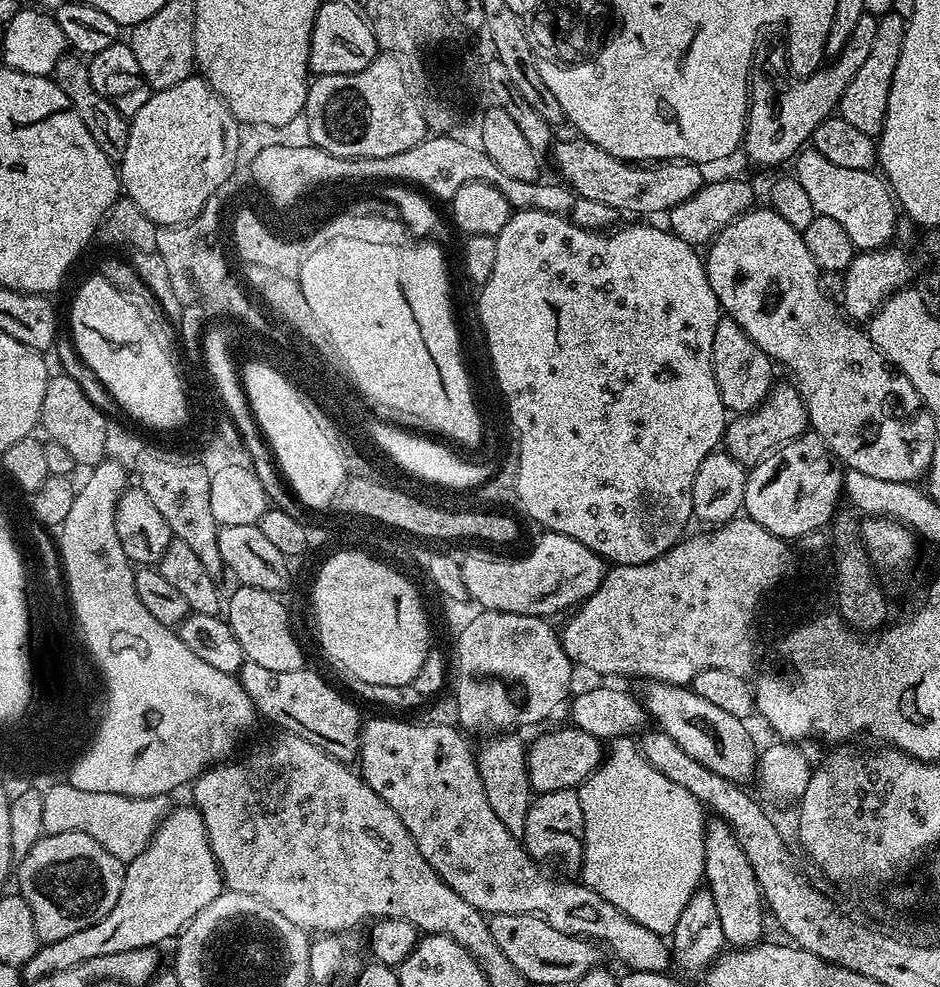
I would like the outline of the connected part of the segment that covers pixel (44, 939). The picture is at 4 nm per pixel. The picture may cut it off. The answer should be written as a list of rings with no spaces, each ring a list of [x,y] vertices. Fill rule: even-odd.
[[[63,832],[41,837],[29,846],[28,853],[21,860],[19,857],[14,884],[16,880],[20,887],[17,888],[18,895],[34,914],[34,930],[40,943],[46,945],[94,926],[114,910],[114,902],[118,902],[118,894],[122,894],[126,864],[94,842],[90,834]]]

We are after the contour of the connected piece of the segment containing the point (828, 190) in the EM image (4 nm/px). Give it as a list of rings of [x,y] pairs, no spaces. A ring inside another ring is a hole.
[[[808,146],[795,157],[794,175],[798,182],[802,182],[802,190],[806,190],[810,202],[814,202],[814,210],[817,216],[834,218],[842,230],[846,230],[850,237],[853,249],[861,252],[873,252],[875,248],[883,248],[893,239],[895,234],[895,222],[898,215],[898,205],[885,181],[875,171],[846,170],[846,166],[834,166],[827,158],[822,158],[815,148]]]

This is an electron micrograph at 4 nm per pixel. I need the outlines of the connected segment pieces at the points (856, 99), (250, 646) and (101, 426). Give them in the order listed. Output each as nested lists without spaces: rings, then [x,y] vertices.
[[[894,11],[879,17],[878,30],[874,34],[874,42],[866,63],[858,69],[858,74],[854,74],[854,78],[850,78],[850,86],[846,86],[840,99],[838,115],[846,122],[850,122],[850,126],[862,130],[862,134],[870,134],[873,138],[879,137],[886,122],[888,91],[890,82],[894,82],[894,66],[898,66],[898,54],[902,54],[905,23],[905,20]]]
[[[240,584],[226,600],[226,619],[234,638],[238,638],[244,651],[245,660],[253,660],[258,666],[274,671],[300,670],[305,667],[304,652],[292,633],[292,624],[288,621],[288,608],[274,592],[258,590],[254,586]]]
[[[53,375],[46,386],[46,398],[42,398],[40,424],[48,431],[48,440],[58,442],[69,451],[77,465],[91,470],[107,457],[106,430],[109,417],[100,413],[100,408],[84,393],[84,388],[72,376]]]

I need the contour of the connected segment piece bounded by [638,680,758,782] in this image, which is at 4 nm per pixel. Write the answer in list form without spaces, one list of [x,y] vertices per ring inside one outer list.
[[[646,680],[639,685],[638,699],[644,711],[656,720],[655,727],[670,734],[690,754],[690,758],[702,762],[702,766],[712,768],[714,774],[737,782],[748,782],[752,771],[758,768],[758,744],[748,737],[748,724],[738,718],[730,718],[718,706],[698,698],[691,687],[682,684],[667,684],[661,680]]]

